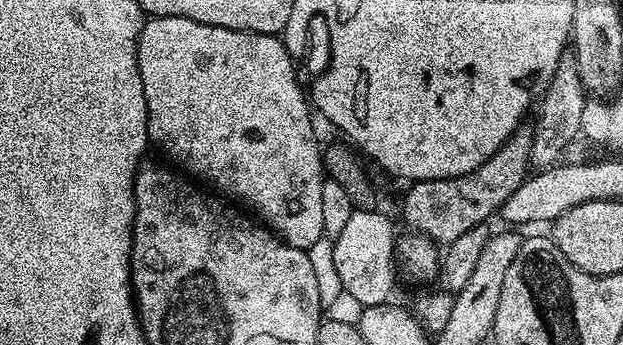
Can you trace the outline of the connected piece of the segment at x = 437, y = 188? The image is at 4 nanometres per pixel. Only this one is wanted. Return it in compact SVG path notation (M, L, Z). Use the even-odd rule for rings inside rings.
M518 130L509 142L504 143L486 163L471 173L454 179L423 179L414 182L401 207L401 215L409 226L408 230L424 235L437 245L448 245L455 241L455 237L467 233L467 229L488 224L488 219L500 212L503 201L507 201L507 197L511 197L511 193L515 193L515 189L519 189L519 185L523 185L530 174L533 131L525 130Z

